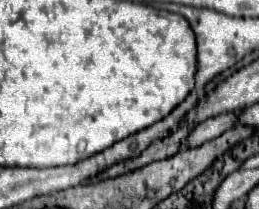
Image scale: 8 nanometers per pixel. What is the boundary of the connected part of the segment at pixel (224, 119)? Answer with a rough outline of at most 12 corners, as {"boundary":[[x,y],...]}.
{"boundary":[[236,112],[208,118],[182,140],[184,148],[202,146],[236,124]]}

